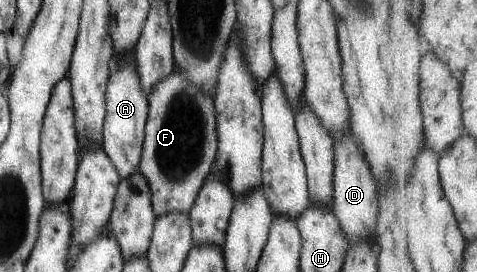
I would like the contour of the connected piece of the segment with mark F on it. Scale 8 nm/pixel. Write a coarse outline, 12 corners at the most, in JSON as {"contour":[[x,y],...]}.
{"contour":[[152,85],[138,171],[154,219],[189,213],[215,159],[213,97]]}

